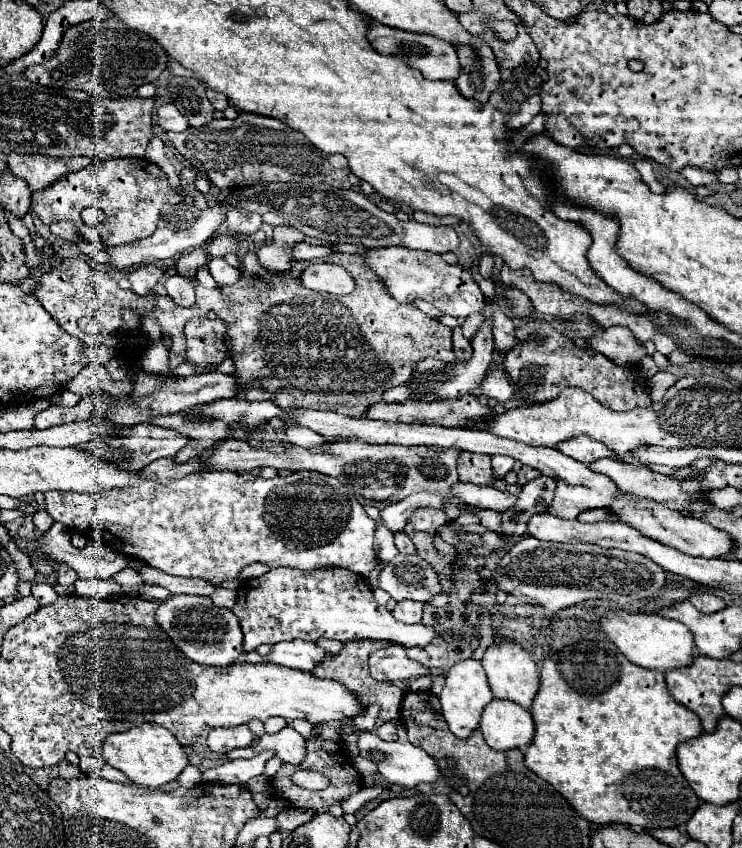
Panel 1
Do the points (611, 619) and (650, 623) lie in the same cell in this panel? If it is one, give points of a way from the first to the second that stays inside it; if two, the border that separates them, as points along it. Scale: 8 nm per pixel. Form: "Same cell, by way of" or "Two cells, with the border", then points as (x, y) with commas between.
Same cell, by way of (641, 632)

